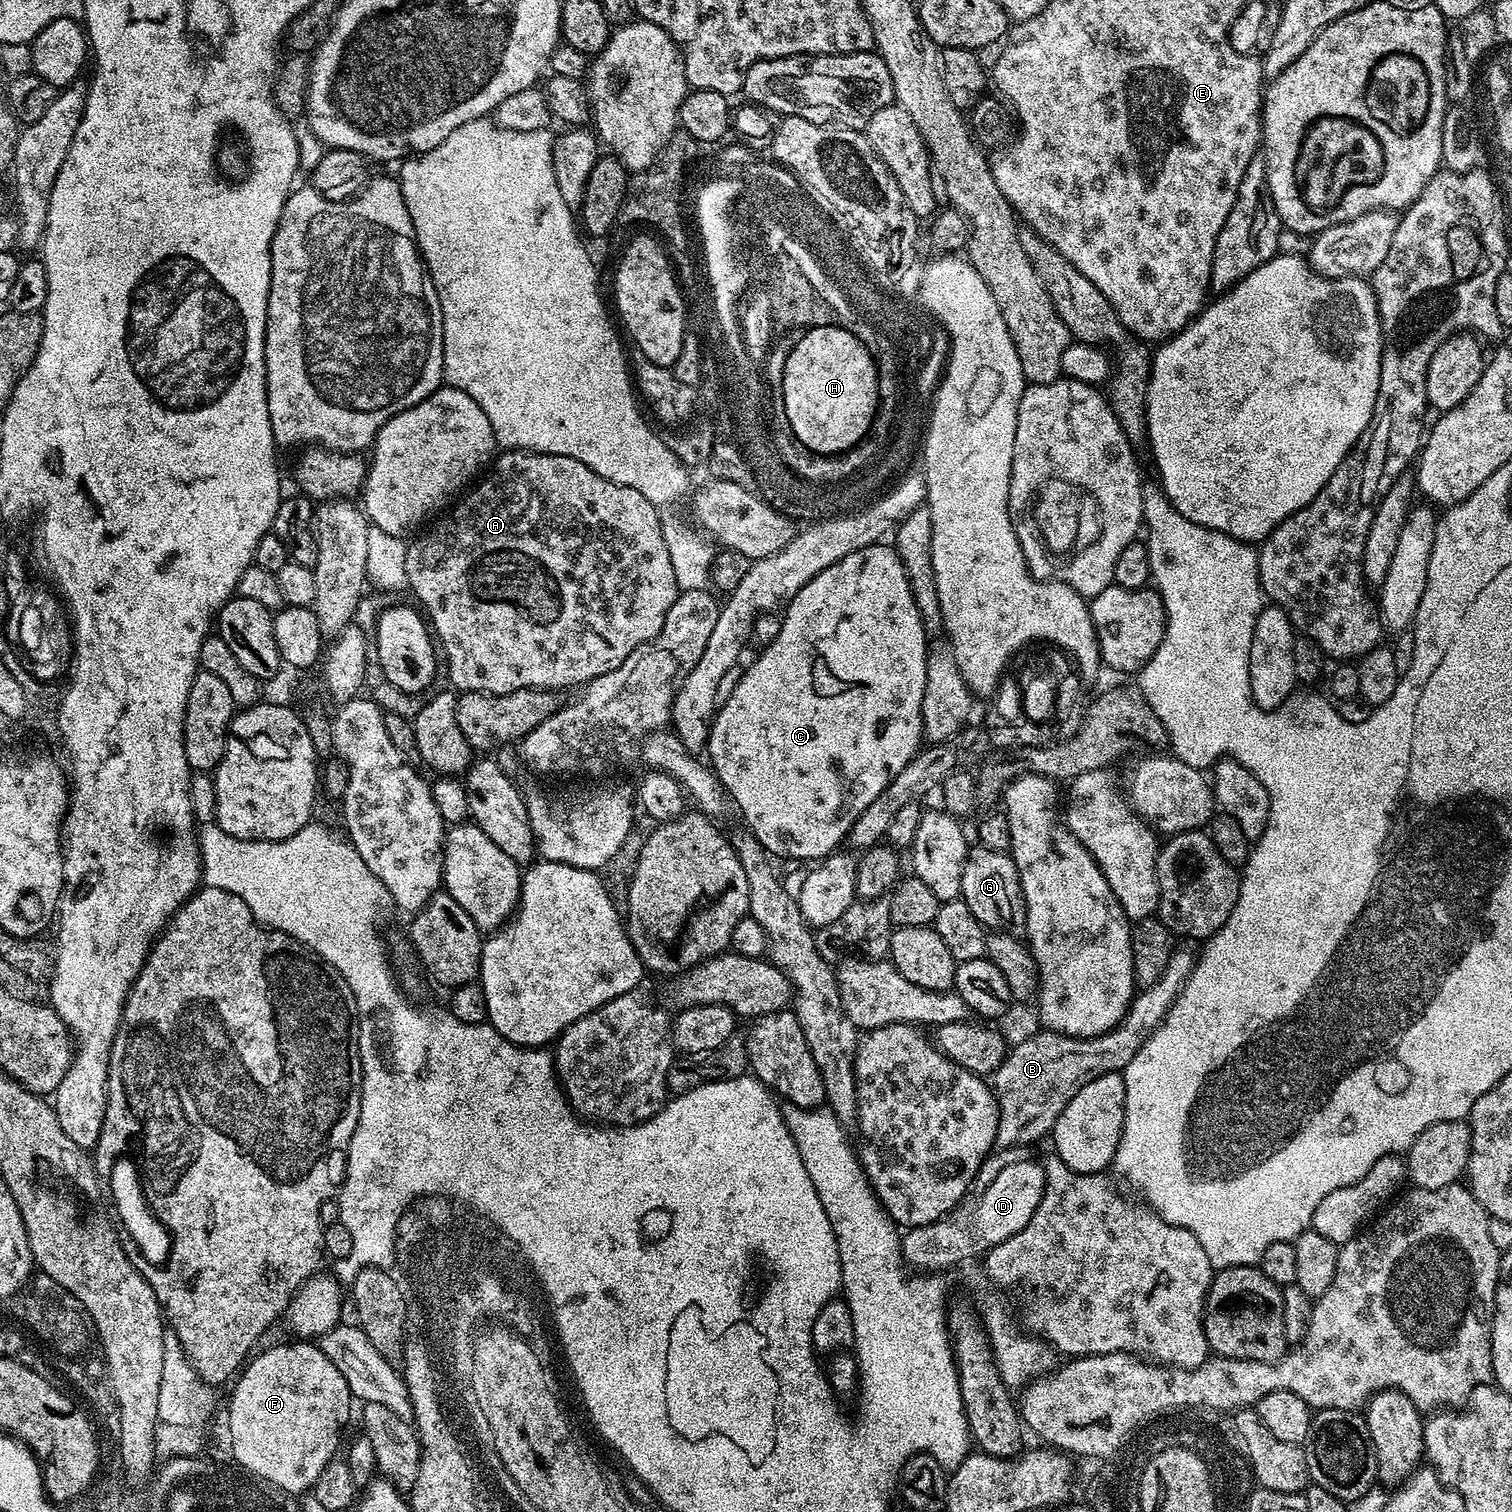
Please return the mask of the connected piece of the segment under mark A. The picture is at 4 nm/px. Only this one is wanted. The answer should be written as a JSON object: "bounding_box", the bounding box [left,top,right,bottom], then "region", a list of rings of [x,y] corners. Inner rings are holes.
{"bounding_box":[406,450,678,694],"region":[[[523,450],[501,451],[495,457],[490,471],[472,490],[441,524],[433,523],[425,536],[417,535],[408,544],[406,554],[408,588],[420,599],[419,607],[430,621],[431,631],[442,649],[443,659],[444,656],[448,659],[448,676],[452,679],[451,687],[457,693],[510,694],[523,688],[561,690],[560,688],[568,688],[571,684],[583,686],[602,674],[618,670],[618,666],[622,666],[622,662],[630,658],[639,644],[653,640],[660,633],[666,614],[670,606],[674,606],[678,595],[674,562],[670,562],[670,550],[664,537],[665,525],[660,524],[660,516],[656,513],[659,512],[657,505],[642,498],[638,490],[602,478],[602,474],[590,470],[590,466],[578,462],[578,458],[573,456]]]}

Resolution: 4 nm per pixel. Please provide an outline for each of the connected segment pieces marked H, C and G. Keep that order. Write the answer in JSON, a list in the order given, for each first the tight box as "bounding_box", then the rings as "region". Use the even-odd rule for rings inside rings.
[{"bounding_box":[783,325,877,451],"region":[[[822,325],[820,327],[809,327],[803,334],[805,336],[800,341],[795,341],[792,344],[792,352],[785,364],[783,400],[785,402],[786,418],[789,420],[789,424],[795,425],[796,432],[799,432],[800,437],[803,437],[804,441],[812,445],[812,449],[827,451],[828,449],[842,448],[856,440],[856,412],[872,412],[872,407],[877,404],[876,363],[859,338],[846,329],[835,328],[832,325]]]},{"bounding_box":[706,542,930,862],"region":[[[877,542],[866,546],[862,550],[854,550],[850,554],[846,554],[846,558],[842,558],[838,562],[834,562],[830,566],[826,566],[826,570],[819,572],[814,578],[810,578],[810,582],[806,582],[806,586],[802,586],[802,590],[798,590],[798,594],[794,594],[794,598],[783,609],[781,619],[781,629],[778,636],[774,638],[767,647],[760,653],[761,656],[753,662],[752,665],[745,667],[741,674],[741,680],[734,686],[734,692],[730,694],[727,701],[719,705],[718,711],[715,713],[714,719],[711,721],[708,729],[708,741],[706,745],[706,755],[708,754],[710,767],[715,773],[725,793],[730,797],[731,803],[740,807],[740,812],[744,815],[747,831],[758,838],[760,845],[764,847],[765,852],[776,856],[789,856],[790,859],[796,860],[792,862],[804,862],[800,860],[812,860],[810,862],[819,861],[821,858],[835,853],[837,849],[845,843],[848,831],[854,826],[854,822],[858,818],[858,814],[862,814],[862,810],[866,810],[866,806],[870,806],[870,802],[874,802],[874,798],[878,798],[878,794],[882,794],[882,790],[886,790],[886,786],[894,777],[900,773],[902,766],[906,766],[915,758],[917,752],[922,747],[924,740],[924,723],[922,722],[922,694],[926,690],[926,662],[928,661],[928,648],[930,645],[929,637],[924,631],[922,618],[919,616],[918,608],[914,602],[914,595],[911,594],[911,586],[908,581],[907,574],[904,572],[903,564],[900,561],[899,554],[896,553],[894,547],[884,542]]]},{"bounding_box":[959,846,1028,937],"region":[[[983,846],[973,847],[964,861],[959,899],[970,906],[970,914],[974,914],[985,929],[1015,937],[1025,931],[1028,915],[1024,894],[1020,890],[1020,875],[1008,852],[995,852]]]}]

